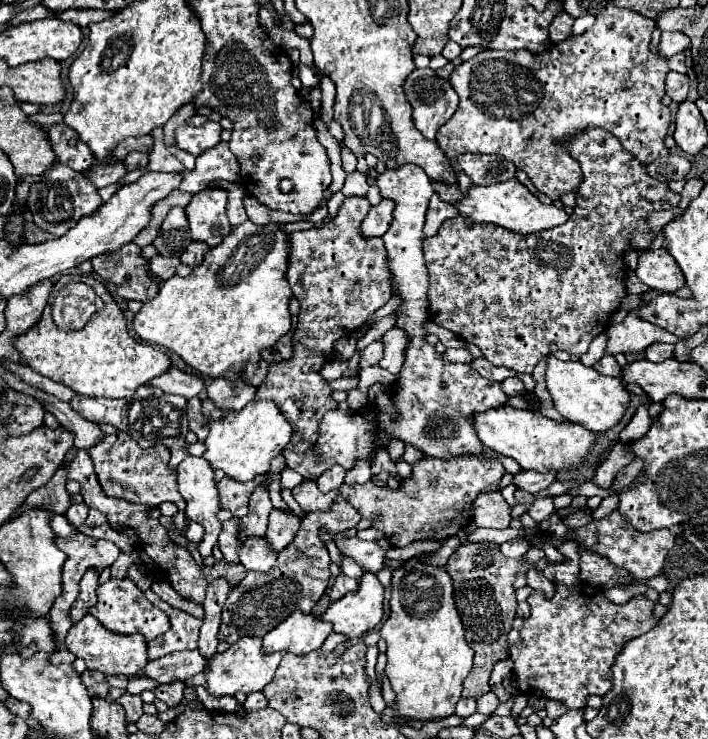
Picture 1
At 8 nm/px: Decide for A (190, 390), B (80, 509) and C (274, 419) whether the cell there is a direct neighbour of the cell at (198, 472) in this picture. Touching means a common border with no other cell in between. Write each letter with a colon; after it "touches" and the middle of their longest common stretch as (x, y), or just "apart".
A: apart
B: apart
C: touches (208, 462)

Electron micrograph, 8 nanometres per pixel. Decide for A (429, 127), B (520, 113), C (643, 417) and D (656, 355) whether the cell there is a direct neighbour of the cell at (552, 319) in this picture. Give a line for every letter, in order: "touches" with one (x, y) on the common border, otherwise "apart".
A: apart
B: touches (608, 132)
C: apart
D: apart

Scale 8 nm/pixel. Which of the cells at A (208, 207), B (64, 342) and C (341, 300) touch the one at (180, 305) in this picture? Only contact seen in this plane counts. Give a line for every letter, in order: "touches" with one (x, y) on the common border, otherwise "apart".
A: touches (222, 239)
B: touches (151, 343)
C: touches (288, 266)

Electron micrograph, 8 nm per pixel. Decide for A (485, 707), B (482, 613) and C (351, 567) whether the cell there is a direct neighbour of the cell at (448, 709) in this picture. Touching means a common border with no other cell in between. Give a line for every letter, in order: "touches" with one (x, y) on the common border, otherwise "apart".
A: apart
B: touches (462, 626)
C: apart

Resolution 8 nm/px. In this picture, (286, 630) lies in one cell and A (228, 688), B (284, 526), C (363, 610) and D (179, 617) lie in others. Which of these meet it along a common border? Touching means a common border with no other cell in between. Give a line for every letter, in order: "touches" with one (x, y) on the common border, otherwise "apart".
A: touches (266, 652)
B: apart
C: touches (328, 621)
D: apart

